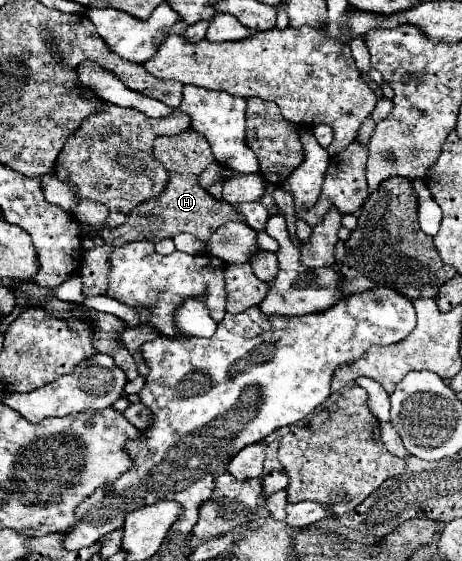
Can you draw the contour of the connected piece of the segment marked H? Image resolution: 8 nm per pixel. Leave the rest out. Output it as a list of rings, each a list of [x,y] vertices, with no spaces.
[[[187,129],[181,135],[157,137],[155,143],[153,143],[153,157],[157,161],[161,161],[163,167],[169,171],[169,183],[167,183],[165,191],[161,195],[157,195],[157,199],[149,199],[145,203],[139,203],[127,215],[127,221],[121,227],[109,227],[105,223],[105,219],[109,217],[105,205],[91,203],[91,201],[79,203],[77,209],[73,211],[73,217],[77,217],[81,223],[101,227],[101,239],[105,243],[113,243],[117,247],[121,247],[125,243],[131,243],[131,241],[153,241],[153,243],[157,243],[157,241],[161,241],[165,237],[175,237],[177,233],[183,233],[183,231],[195,235],[199,241],[209,241],[213,231],[217,227],[221,227],[223,223],[227,223],[227,221],[245,223],[245,217],[237,211],[235,205],[213,199],[197,183],[199,173],[209,163],[215,163],[211,147],[209,147],[207,139],[201,133],[197,133],[193,129]]]

